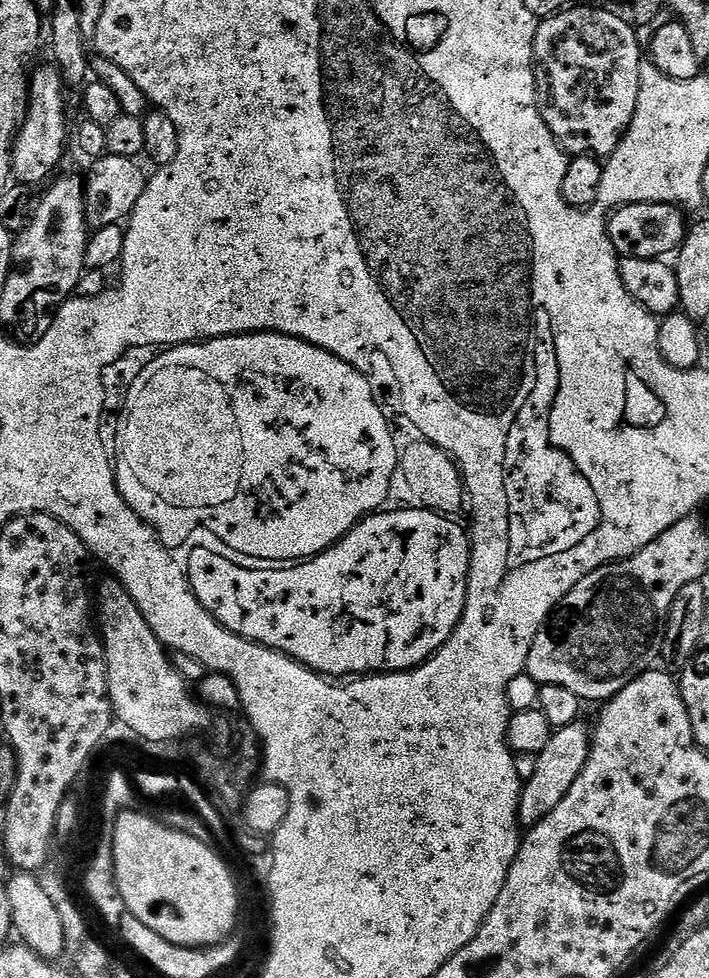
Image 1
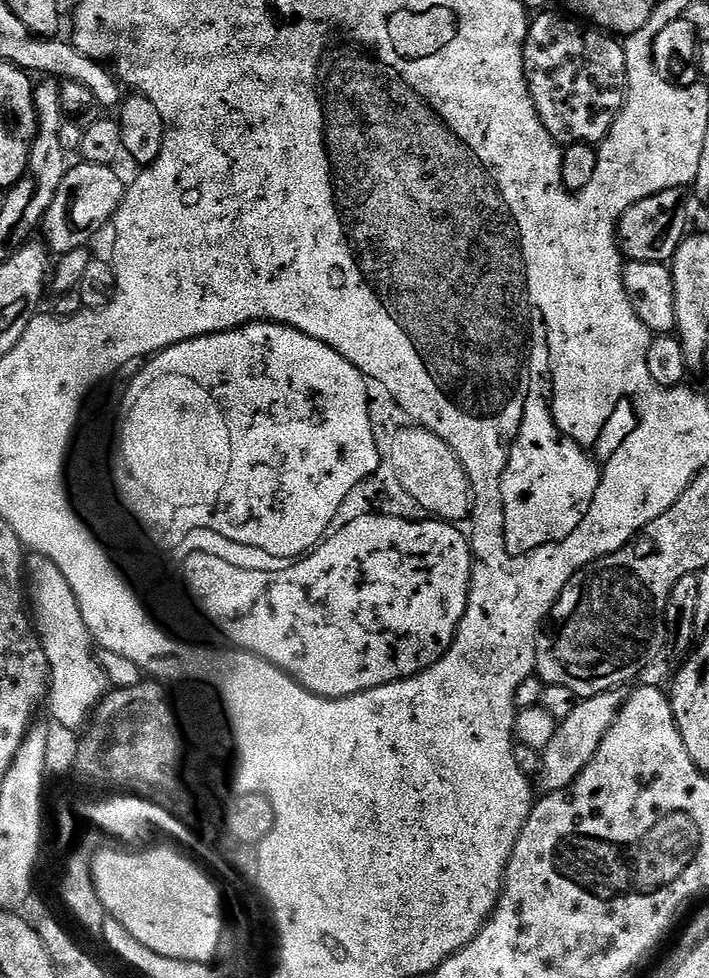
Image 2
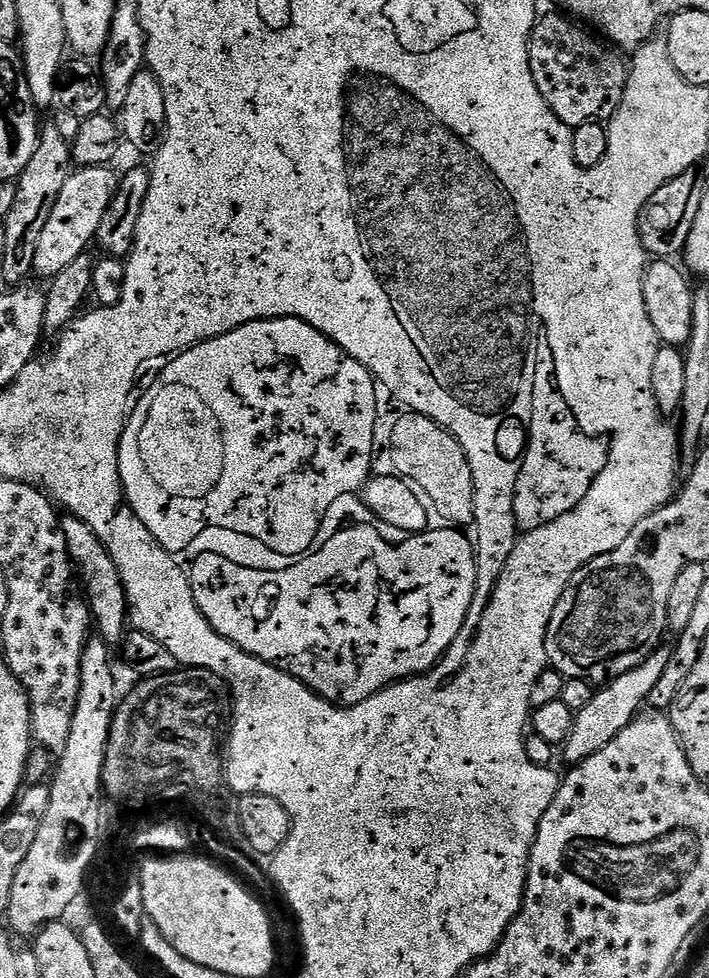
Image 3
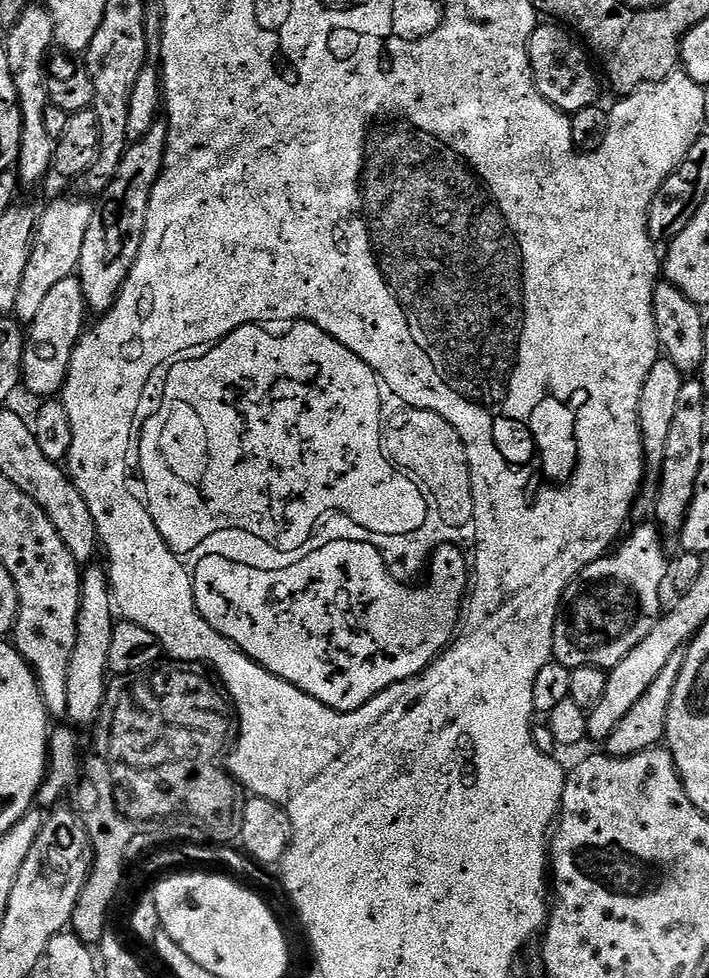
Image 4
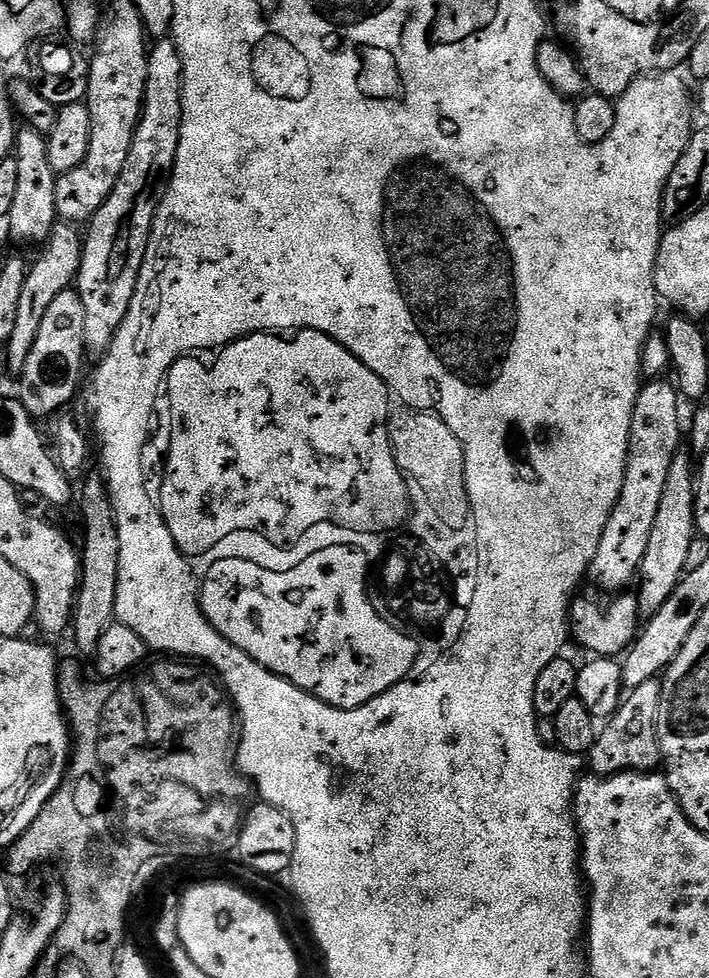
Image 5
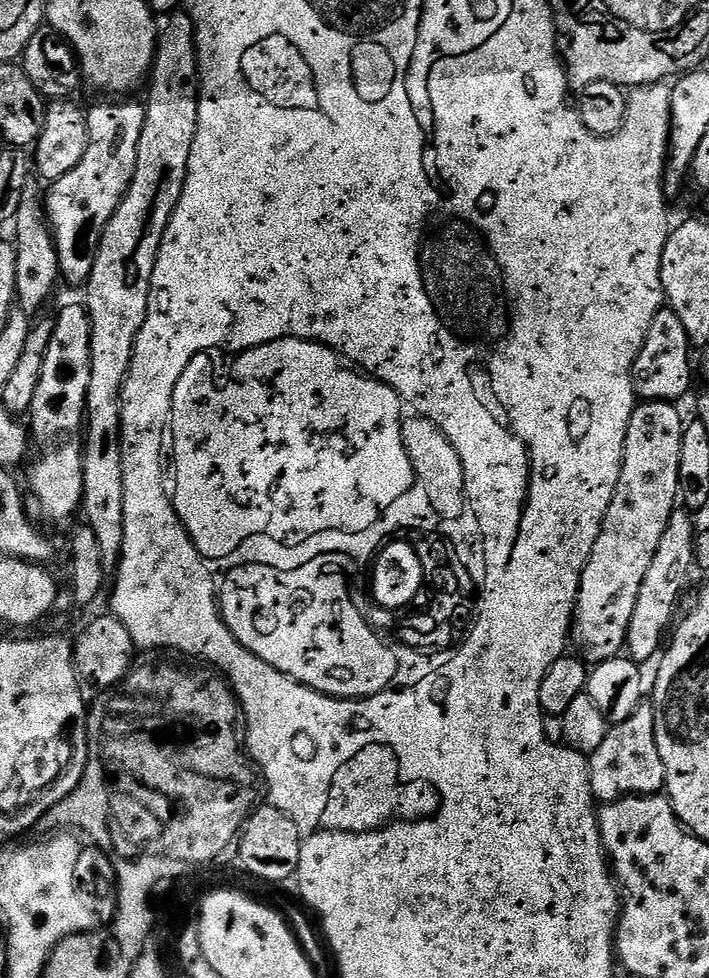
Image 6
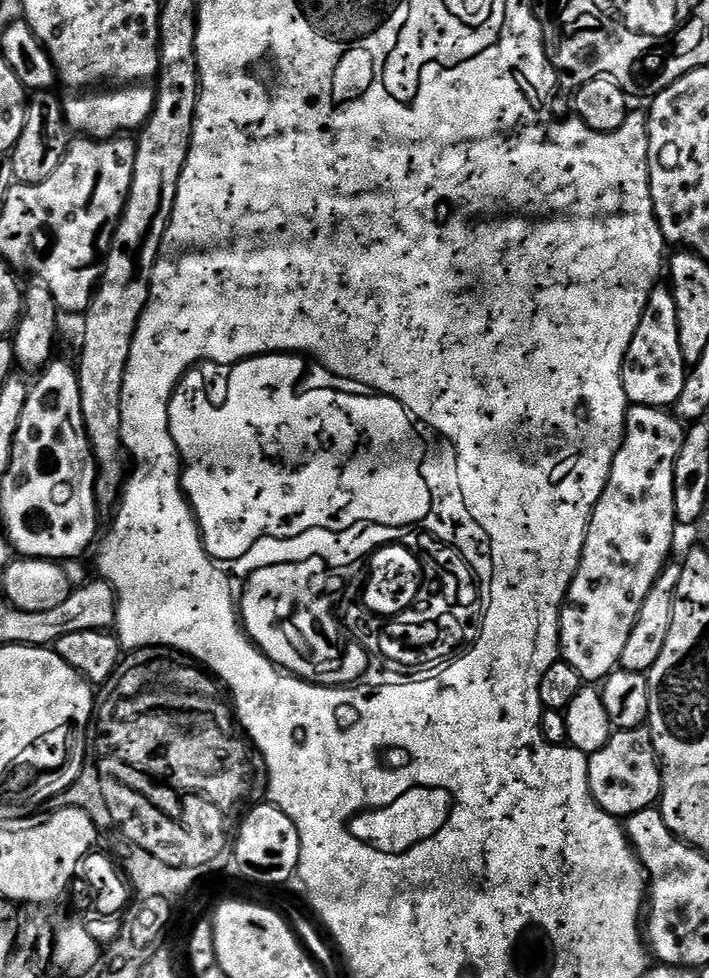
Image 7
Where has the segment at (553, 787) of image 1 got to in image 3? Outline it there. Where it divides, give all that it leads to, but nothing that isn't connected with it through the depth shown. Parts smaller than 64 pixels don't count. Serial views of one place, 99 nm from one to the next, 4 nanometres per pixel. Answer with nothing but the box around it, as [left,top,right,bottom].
[562,646,671,765]

